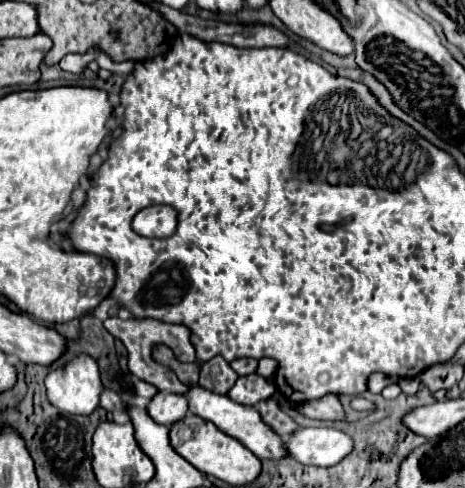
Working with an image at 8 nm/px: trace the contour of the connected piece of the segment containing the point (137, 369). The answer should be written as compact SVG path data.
M107 318L103 324L115 338L119 338L125 344L125 348L129 352L129 372L133 376L157 386L159 390L167 390L167 392L175 392L175 394L187 394L187 386L175 376L175 372L171 372L167 366L157 364L151 358L151 348L153 348L153 344L167 344L181 362L195 362L197 358L195 358L195 348L193 348L193 344L189 340L191 338L189 328L185 328L183 324L165 324L165 322L135 320L135 318L129 318L129 320Z

